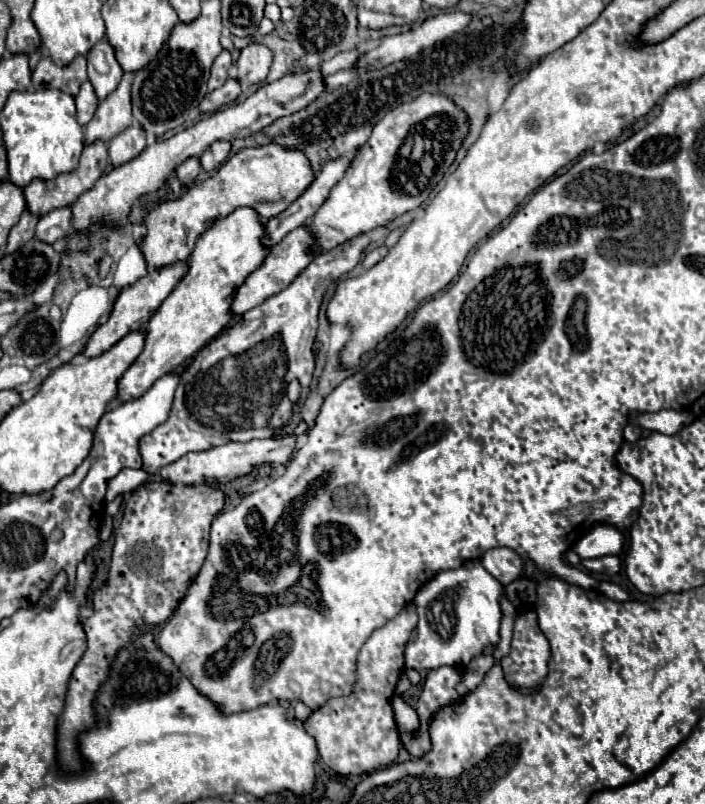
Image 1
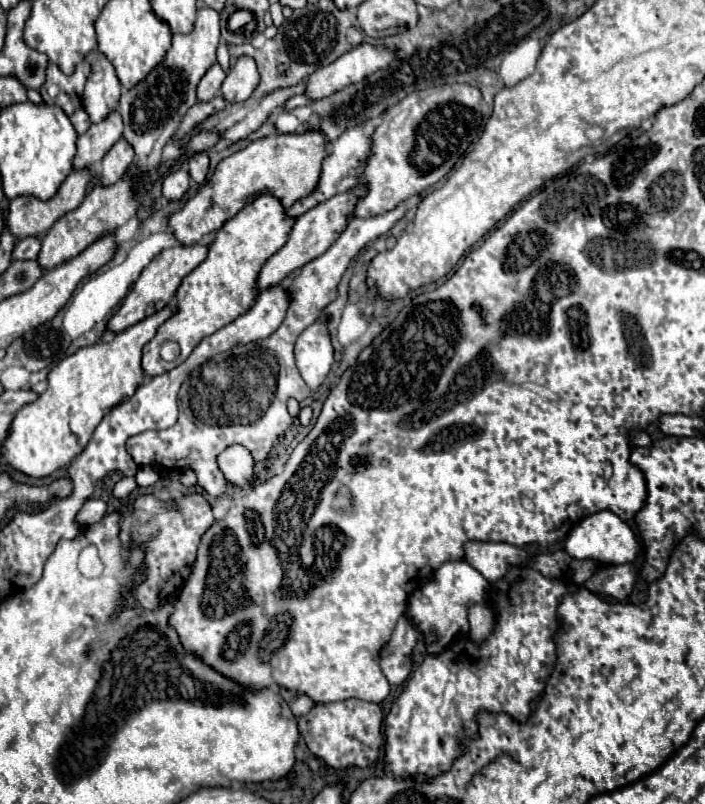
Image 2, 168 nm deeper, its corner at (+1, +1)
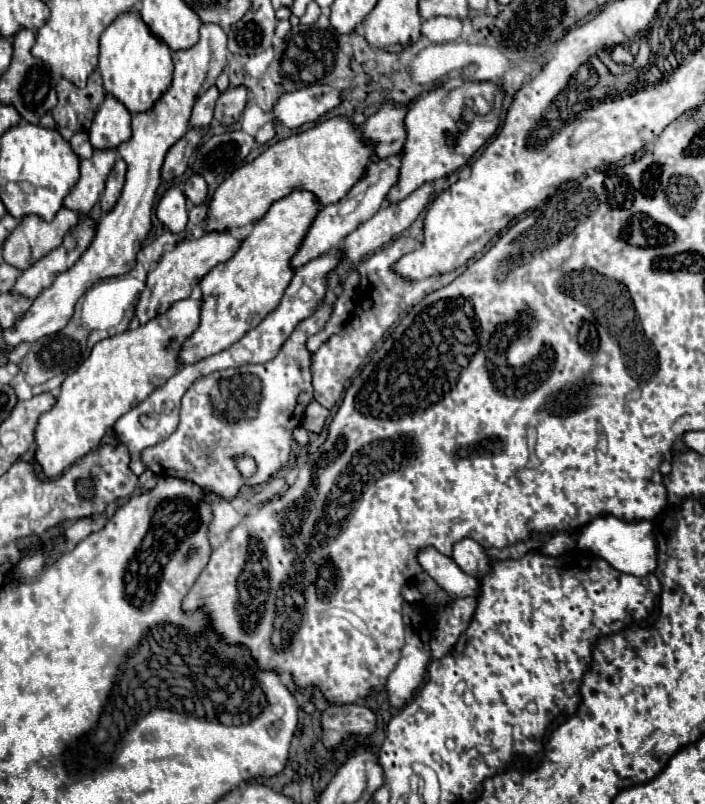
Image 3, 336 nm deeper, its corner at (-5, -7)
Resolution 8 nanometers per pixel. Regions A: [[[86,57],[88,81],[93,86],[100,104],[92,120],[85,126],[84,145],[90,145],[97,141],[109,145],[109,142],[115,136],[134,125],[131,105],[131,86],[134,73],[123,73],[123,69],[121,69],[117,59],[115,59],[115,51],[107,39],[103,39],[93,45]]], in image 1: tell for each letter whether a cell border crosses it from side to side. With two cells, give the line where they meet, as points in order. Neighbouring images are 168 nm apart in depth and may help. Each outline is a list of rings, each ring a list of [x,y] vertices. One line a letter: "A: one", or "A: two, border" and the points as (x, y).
A: two, border (124, 73), (115, 89), (100, 101)

